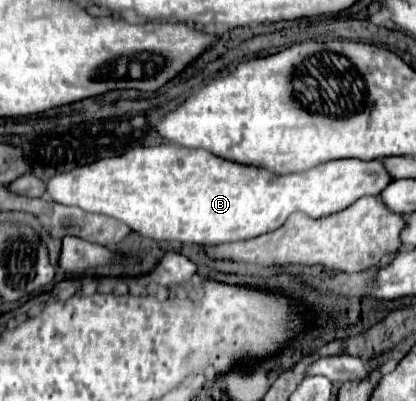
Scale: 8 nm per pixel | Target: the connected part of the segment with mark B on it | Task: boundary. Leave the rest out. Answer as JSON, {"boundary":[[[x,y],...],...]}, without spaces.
{"boundary":[[[161,143],[155,147],[133,147],[123,155],[99,159],[89,165],[75,167],[67,173],[59,173],[45,183],[45,199],[61,205],[75,205],[87,213],[113,217],[147,239],[219,245],[271,233],[279,229],[281,223],[285,223],[285,219],[295,211],[301,211],[313,219],[343,211],[359,197],[379,195],[379,191],[383,191],[389,181],[391,179],[385,175],[385,169],[379,161],[335,159],[307,171],[273,175],[269,171],[239,167],[235,163],[215,159],[215,155],[209,155],[207,151],[187,151],[185,147]]]}

